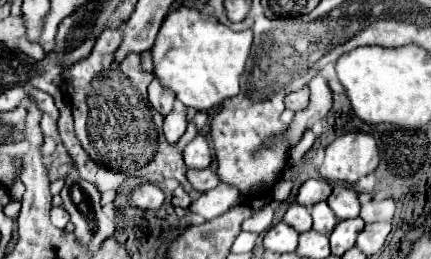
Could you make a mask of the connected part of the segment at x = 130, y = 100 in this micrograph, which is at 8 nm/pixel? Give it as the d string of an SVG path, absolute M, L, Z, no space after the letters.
M106 28L96 38L96 44L86 60L78 60L70 66L62 66L62 80L66 84L66 100L74 116L76 136L82 148L100 168L106 168L112 172L126 172L140 178L146 174L160 174L164 178L178 180L186 192L192 192L192 186L188 186L188 180L184 178L186 164L182 160L180 150L176 148L178 144L170 144L164 138L162 116L152 108L146 96L148 84L152 82L154 76L152 72L144 72L140 64L140 54L128 54L122 62L116 62L114 54L120 48L120 42L122 42L122 28Z

